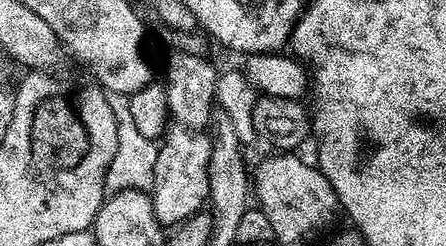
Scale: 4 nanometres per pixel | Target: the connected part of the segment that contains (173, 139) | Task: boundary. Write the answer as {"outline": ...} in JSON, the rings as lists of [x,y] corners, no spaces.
{"outline":[[[174,123],[167,128],[157,146],[159,147],[158,154],[154,153],[152,157],[154,184],[149,190],[150,202],[156,211],[159,225],[177,227],[207,204],[210,196],[210,180],[208,179],[210,142],[209,136],[189,129],[187,125]]]}

